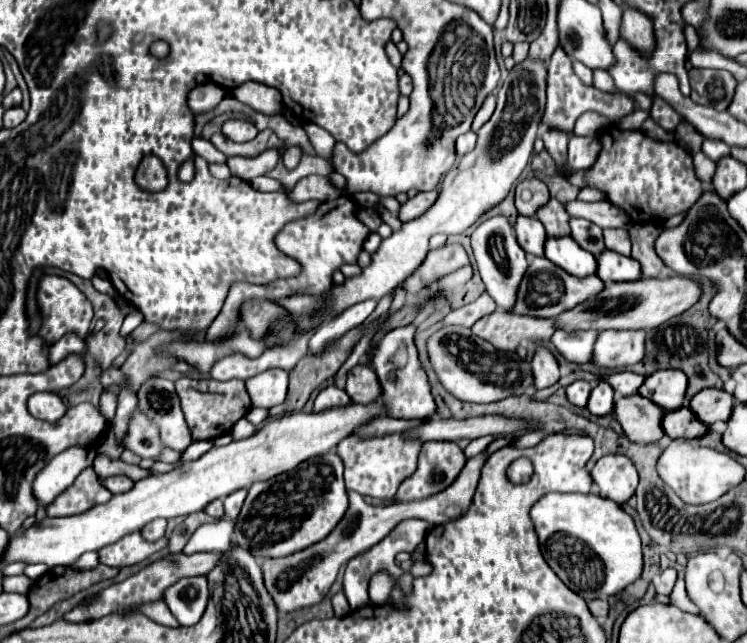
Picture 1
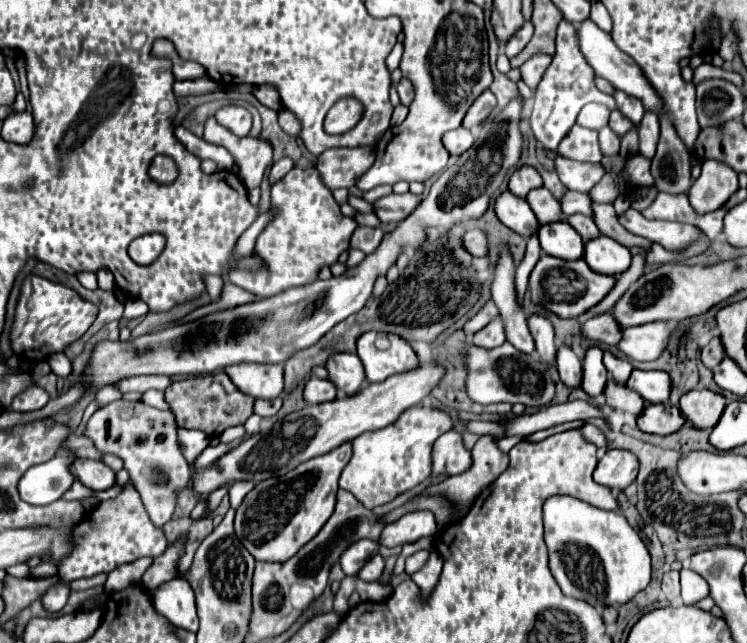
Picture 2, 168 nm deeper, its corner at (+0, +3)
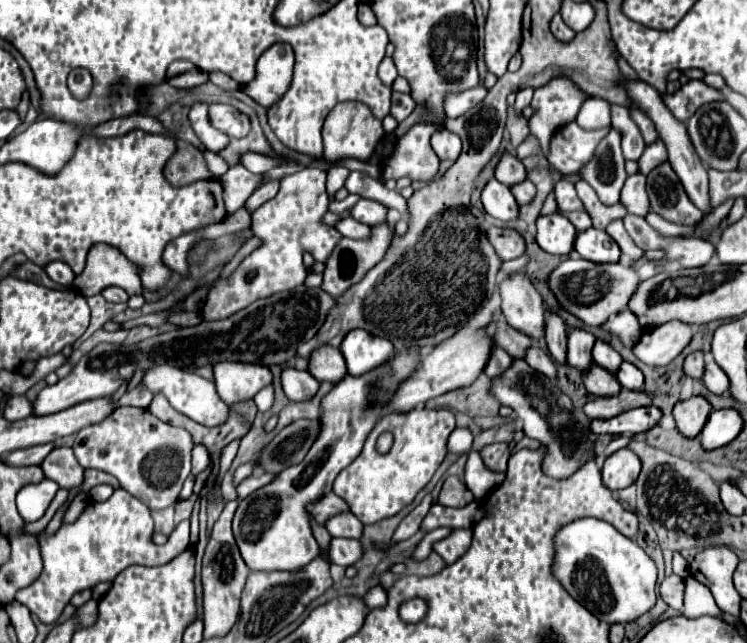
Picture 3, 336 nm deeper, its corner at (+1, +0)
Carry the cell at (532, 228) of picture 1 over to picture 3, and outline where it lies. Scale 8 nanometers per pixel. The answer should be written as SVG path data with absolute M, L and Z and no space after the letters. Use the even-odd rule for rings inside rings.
M489 179L487 185L481 191L481 201L485 211L495 217L501 219L505 223L511 223L517 219L517 203L515 197L511 195L511 189L503 183L499 183L497 179Z

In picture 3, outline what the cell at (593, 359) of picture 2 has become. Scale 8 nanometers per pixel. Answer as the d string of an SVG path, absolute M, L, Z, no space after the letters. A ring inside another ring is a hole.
M571 327L567 333L567 363L577 367L579 371L587 371L593 363L591 349L593 349L595 337L583 329Z

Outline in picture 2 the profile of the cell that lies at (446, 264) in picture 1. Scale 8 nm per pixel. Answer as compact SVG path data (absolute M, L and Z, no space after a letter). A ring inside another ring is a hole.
M468 230L462 238L462 244L472 256L486 256L486 236L482 230Z

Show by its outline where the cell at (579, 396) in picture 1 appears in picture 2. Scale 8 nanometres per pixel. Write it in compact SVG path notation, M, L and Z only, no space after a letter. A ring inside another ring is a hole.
M568 346L558 348L556 366L558 366L558 372L560 372L560 380L568 388L580 388L580 380L582 380L582 374L584 374L582 360Z

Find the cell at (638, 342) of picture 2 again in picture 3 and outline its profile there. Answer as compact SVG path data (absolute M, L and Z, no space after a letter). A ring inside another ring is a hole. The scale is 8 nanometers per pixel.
M669 321L665 325L659 325L659 327L653 327L653 329L645 331L641 341L633 347L633 351L647 365L669 365L689 345L689 341L693 339L693 333L695 333L695 329L691 325L687 325L687 323Z

